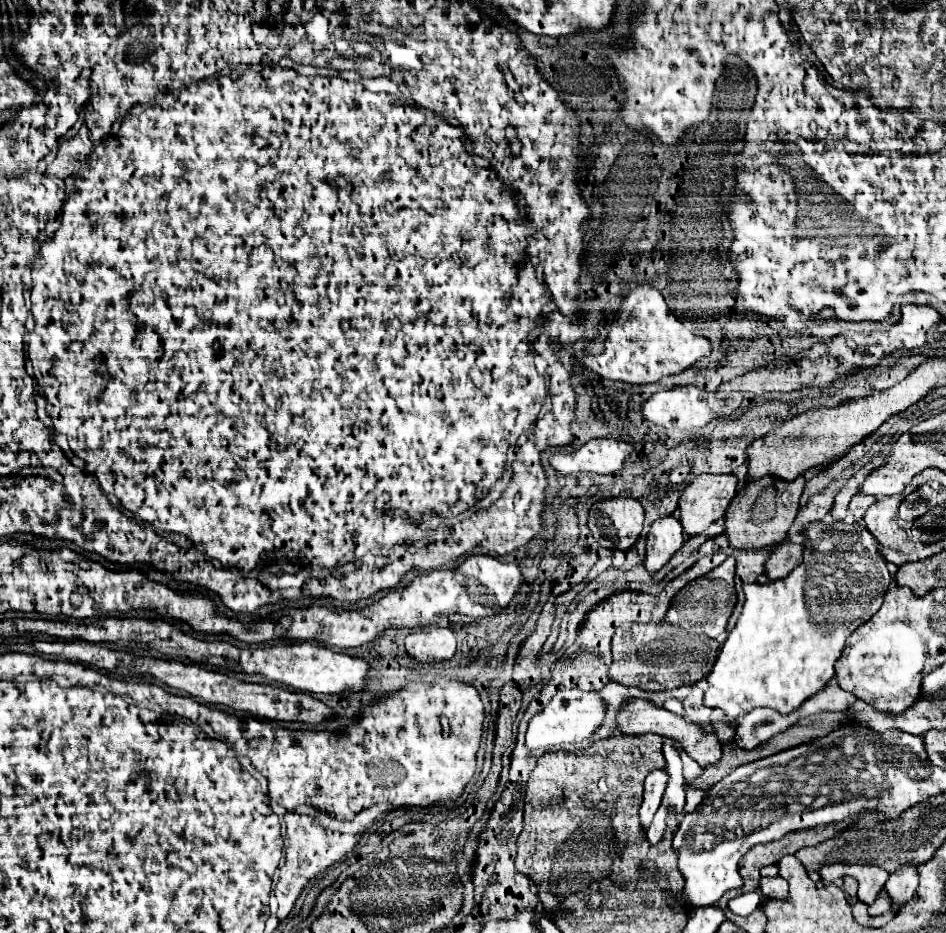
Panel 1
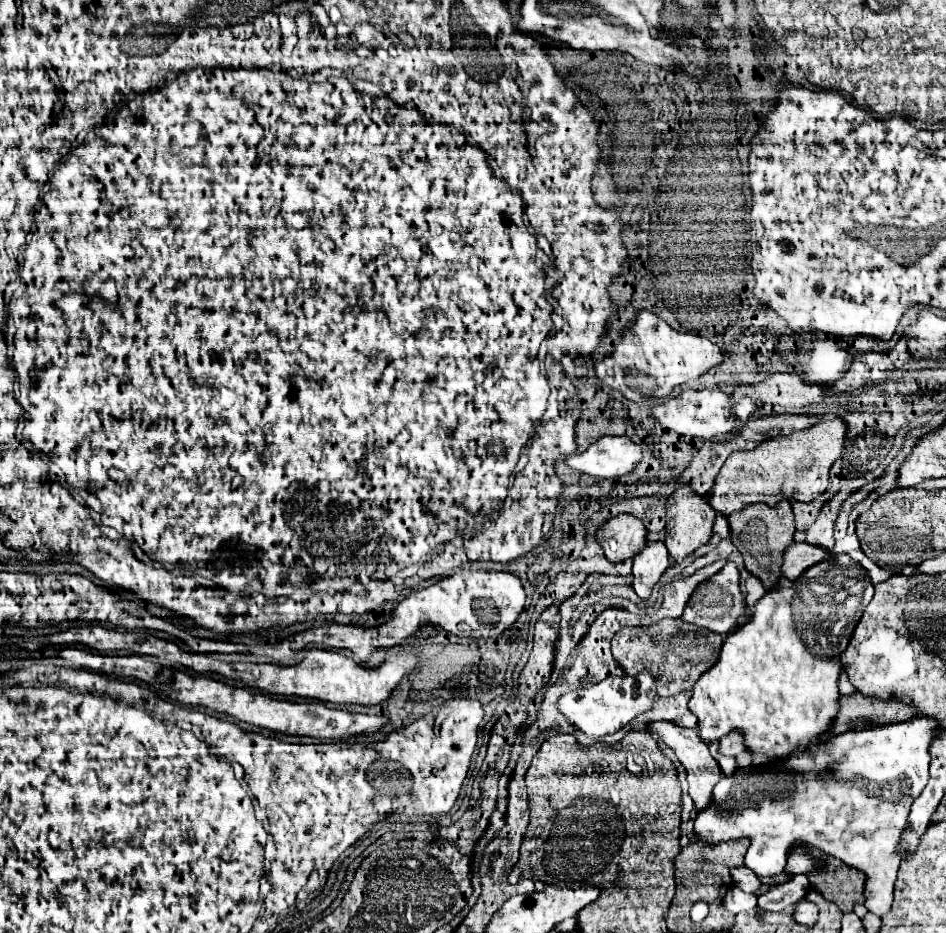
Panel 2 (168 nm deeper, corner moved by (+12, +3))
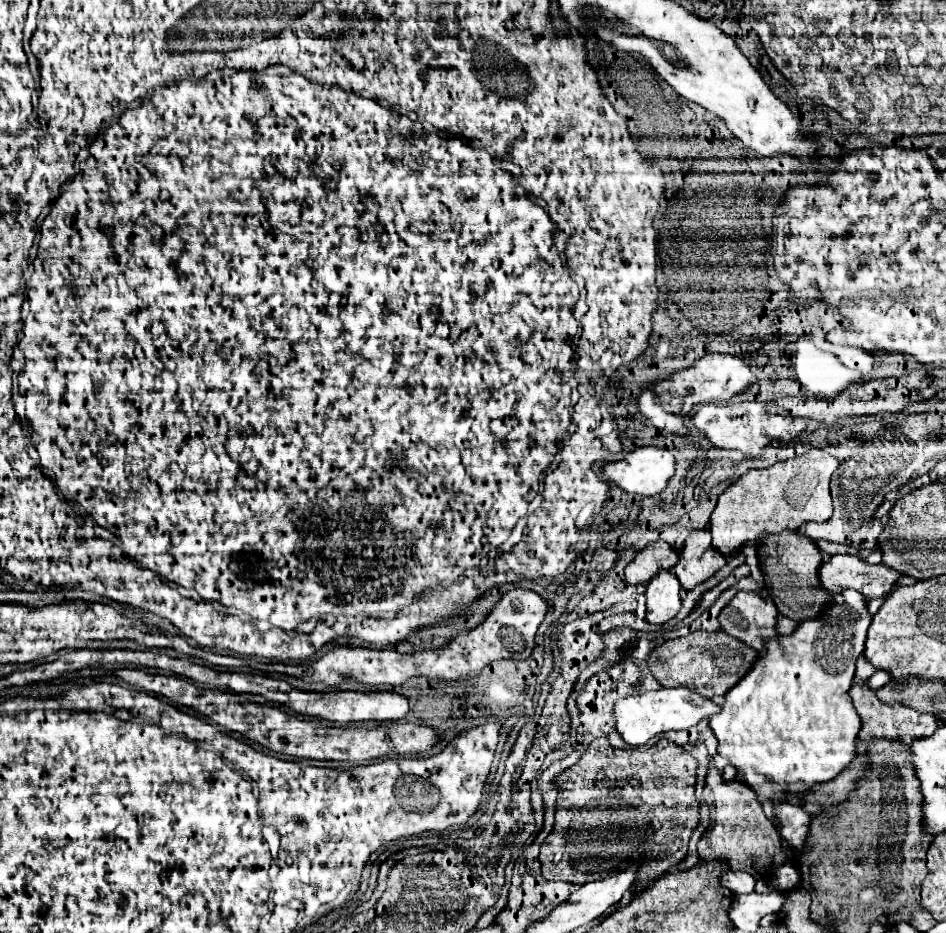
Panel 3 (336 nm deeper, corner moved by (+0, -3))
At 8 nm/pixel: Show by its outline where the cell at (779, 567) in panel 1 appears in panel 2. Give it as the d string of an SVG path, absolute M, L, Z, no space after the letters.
M792 543L788 549L784 549L784 563L782 563L782 573L786 579L794 581L804 569L810 565L828 559L828 553L818 549L816 545L810 543Z

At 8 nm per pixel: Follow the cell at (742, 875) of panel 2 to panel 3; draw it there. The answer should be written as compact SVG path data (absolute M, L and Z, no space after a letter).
M724 871L722 885L728 887L732 893L752 893L756 879L744 871Z

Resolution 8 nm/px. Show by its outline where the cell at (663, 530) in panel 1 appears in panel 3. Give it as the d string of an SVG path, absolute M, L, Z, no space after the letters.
M662 571L646 587L646 621L650 625L664 625L682 607L680 583L672 571Z

